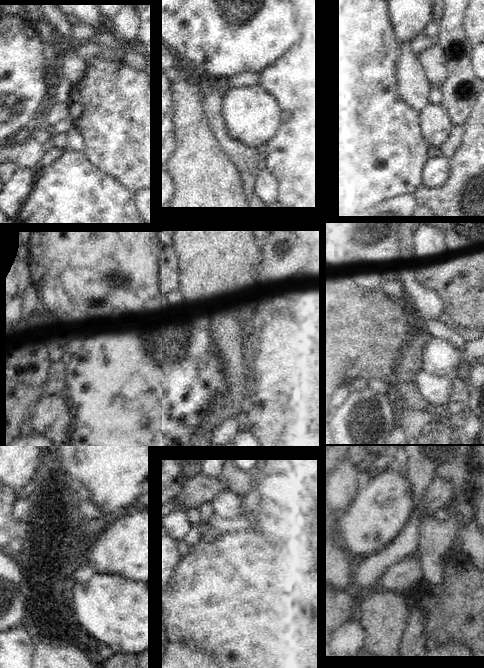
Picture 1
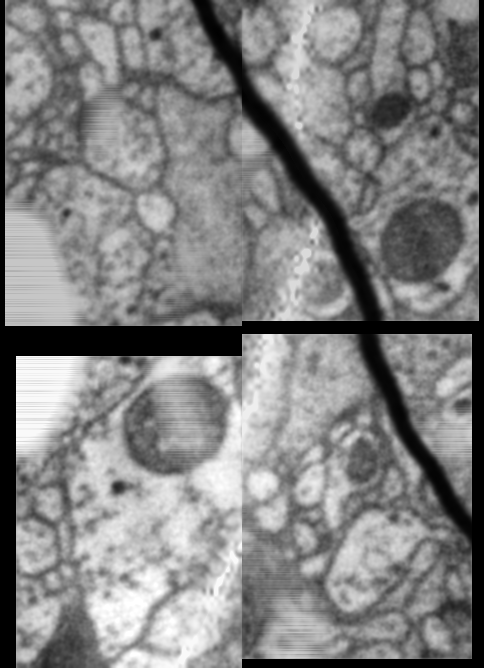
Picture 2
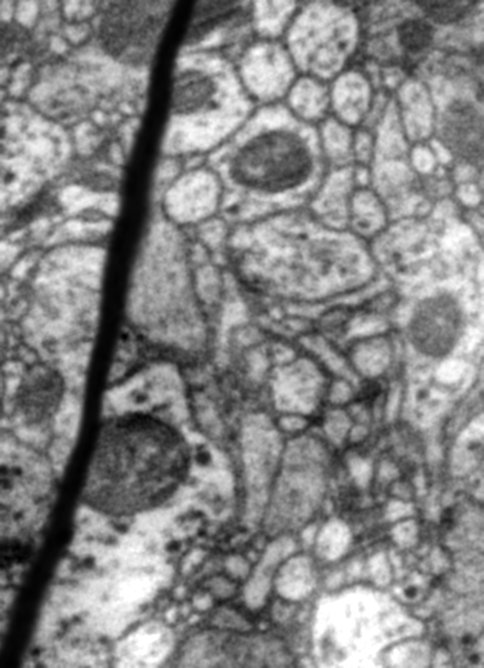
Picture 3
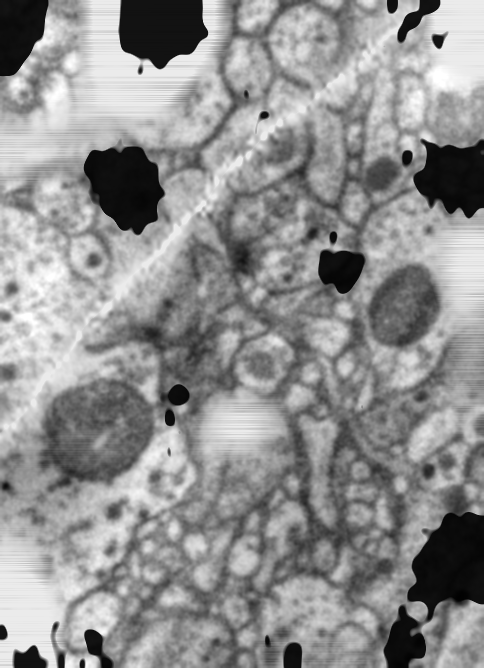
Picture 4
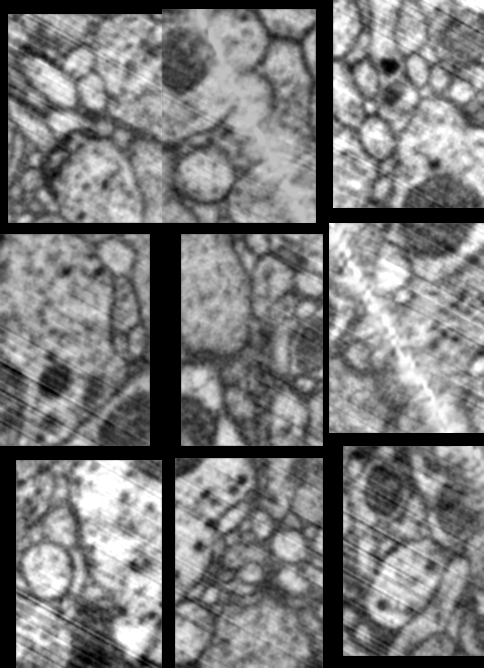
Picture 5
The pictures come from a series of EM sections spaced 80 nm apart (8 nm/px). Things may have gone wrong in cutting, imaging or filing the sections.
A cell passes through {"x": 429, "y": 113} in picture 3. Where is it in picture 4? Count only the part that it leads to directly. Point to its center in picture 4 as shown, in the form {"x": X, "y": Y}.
{"x": 412, "y": 103}

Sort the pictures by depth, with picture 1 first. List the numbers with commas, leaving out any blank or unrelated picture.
1, 5, 2, 4, 3

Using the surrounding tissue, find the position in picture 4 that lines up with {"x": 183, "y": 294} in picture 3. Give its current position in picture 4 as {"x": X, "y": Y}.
{"x": 185, "y": 269}

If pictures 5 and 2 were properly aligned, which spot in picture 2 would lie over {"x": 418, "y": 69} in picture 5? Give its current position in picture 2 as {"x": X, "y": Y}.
{"x": 421, "y": 86}

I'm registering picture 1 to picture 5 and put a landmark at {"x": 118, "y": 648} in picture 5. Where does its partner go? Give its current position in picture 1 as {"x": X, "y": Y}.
{"x": 76, "y": 547}

